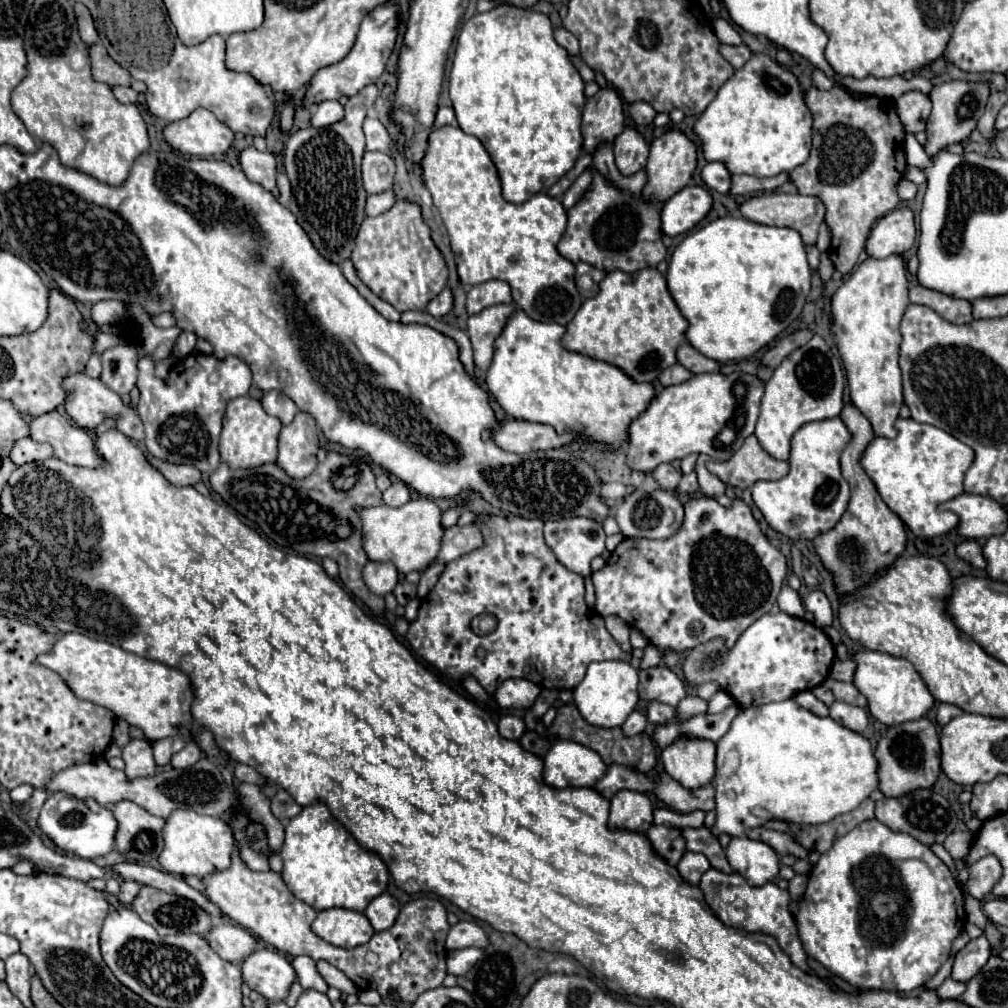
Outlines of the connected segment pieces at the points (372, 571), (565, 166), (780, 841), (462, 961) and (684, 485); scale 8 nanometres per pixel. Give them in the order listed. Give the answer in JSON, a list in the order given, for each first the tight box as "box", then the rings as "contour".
[{"box":[363,561,397,595],"contour":[[[369,561],[363,569],[363,579],[369,587],[369,591],[373,591],[375,595],[385,595],[391,593],[397,585],[397,569],[393,563],[377,563],[377,561]]]},{"box":[449,5,585,203],"contour":[[[497,5],[487,13],[473,15],[463,25],[449,75],[449,97],[459,127],[475,135],[493,159],[507,201],[523,203],[535,193],[545,193],[575,165],[583,145],[583,87],[585,83],[573,67],[569,53],[553,39],[553,25],[545,13]]]},{"box":[747,827,807,859],"contour":[[[757,827],[757,829],[751,829],[747,833],[749,839],[759,839],[763,843],[767,843],[769,847],[773,847],[773,851],[777,855],[795,855],[799,859],[805,859],[807,857],[807,849],[803,849],[791,835],[787,833],[779,833],[779,831],[773,831],[773,829],[765,829],[765,827]]]},{"box":[447,947,483,977],"contour":[[[467,947],[467,949],[459,949],[459,951],[451,951],[447,955],[447,973],[459,977],[465,975],[483,955],[483,949],[477,947]]]},{"box":[677,471,699,501],"contour":[[[691,471],[689,475],[683,475],[683,479],[681,479],[679,487],[677,487],[677,497],[681,501],[689,501],[689,493],[693,493],[697,489],[699,489],[699,485],[697,485],[697,473]]]}]

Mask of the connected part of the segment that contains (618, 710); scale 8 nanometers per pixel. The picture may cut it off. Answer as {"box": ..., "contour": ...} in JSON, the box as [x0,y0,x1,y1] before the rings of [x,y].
{"box":[575,661,639,727],"contour":[[[599,661],[587,667],[585,679],[575,687],[575,705],[581,711],[587,723],[597,727],[621,727],[627,715],[635,709],[639,695],[637,695],[637,669],[631,667],[627,661]]]}

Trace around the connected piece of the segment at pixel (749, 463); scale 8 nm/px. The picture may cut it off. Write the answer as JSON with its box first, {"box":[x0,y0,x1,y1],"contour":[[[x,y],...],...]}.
{"box":[707,435,789,489],"contour":[[[751,435],[729,461],[723,463],[711,461],[707,463],[707,469],[725,485],[747,489],[761,479],[775,481],[785,477],[789,473],[789,463],[773,459],[767,451],[761,449],[755,435]]]}

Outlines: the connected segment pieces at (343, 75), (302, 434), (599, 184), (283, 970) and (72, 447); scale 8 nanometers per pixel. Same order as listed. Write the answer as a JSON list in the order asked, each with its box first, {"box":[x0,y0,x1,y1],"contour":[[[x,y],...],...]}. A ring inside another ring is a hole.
[{"box":[305,1,399,105],"contour":[[[389,1],[375,7],[371,13],[367,13],[361,23],[361,29],[357,33],[357,41],[355,41],[353,49],[349,51],[349,55],[345,59],[341,59],[339,63],[323,67],[315,73],[315,77],[311,79],[311,87],[305,95],[305,103],[307,105],[321,103],[323,99],[339,99],[343,95],[351,97],[351,95],[357,95],[363,87],[375,83],[377,77],[385,71],[387,57],[393,51],[393,45],[397,39],[397,25],[399,25],[397,9]]]},{"box":[277,413,319,479],"contour":[[[297,413],[293,423],[279,433],[277,465],[293,479],[309,477],[317,467],[319,429],[307,413]]]},{"box":[557,169,667,273],"contour":[[[593,169],[593,183],[583,199],[567,211],[567,229],[557,245],[559,253],[573,263],[589,263],[603,273],[625,271],[633,273],[645,267],[657,267],[665,259],[667,249],[661,241],[659,205],[647,203],[641,197],[631,197],[611,187]]]},{"box":[241,949,295,1001],"contour":[[[257,949],[257,951],[253,951],[253,955],[249,955],[241,963],[241,973],[243,973],[243,981],[253,991],[261,993],[267,1001],[283,1001],[287,997],[289,985],[295,981],[295,971],[293,971],[291,963],[283,955],[279,955],[277,951],[271,951],[271,949]]]},{"box":[29,409,103,467],"contour":[[[57,409],[29,423],[29,437],[37,443],[49,443],[53,447],[53,457],[83,467],[99,467],[103,459],[93,451],[93,439],[81,427],[75,427],[65,413]]]}]

